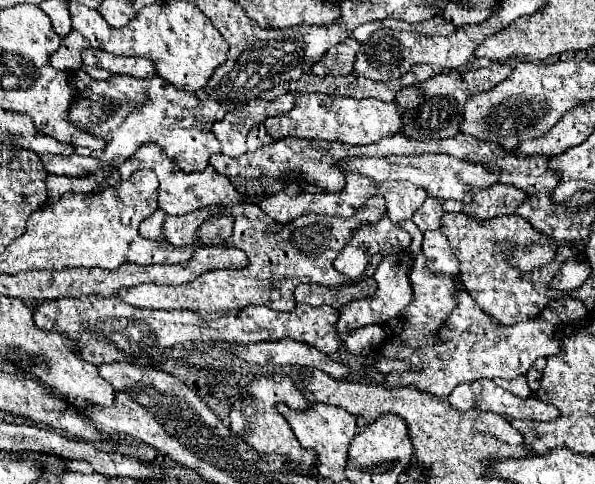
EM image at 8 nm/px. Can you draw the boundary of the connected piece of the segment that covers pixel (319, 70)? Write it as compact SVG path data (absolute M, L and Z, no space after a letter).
M354 38L344 40L344 44L332 46L320 62L312 66L312 72L318 76L348 76L352 74L354 56L358 52L360 44Z

